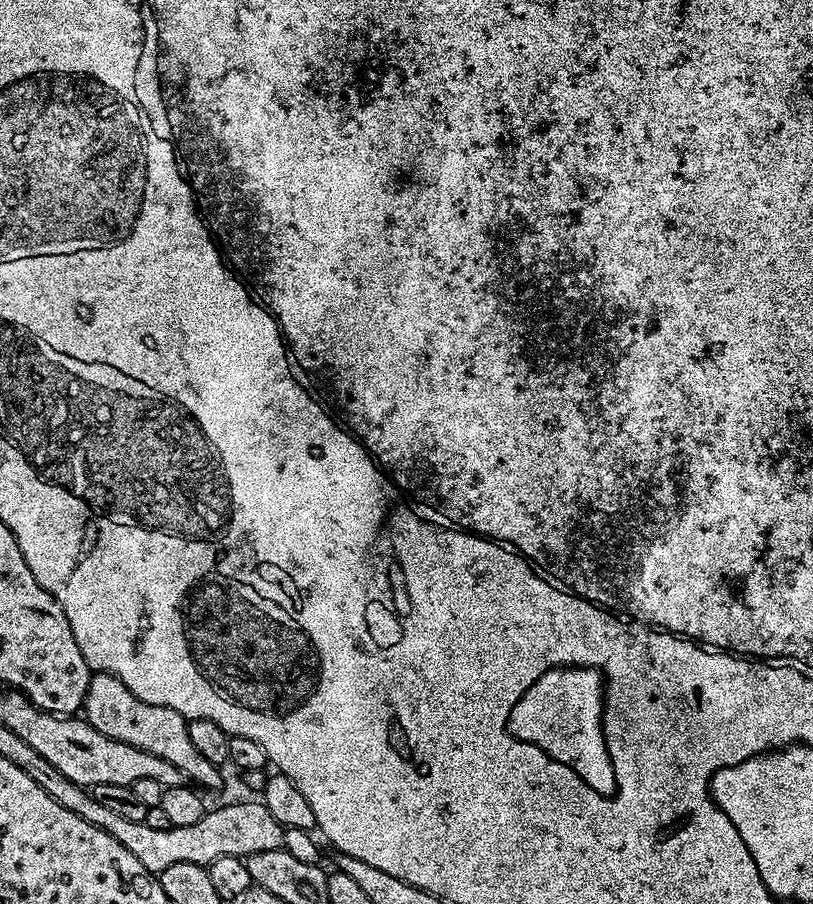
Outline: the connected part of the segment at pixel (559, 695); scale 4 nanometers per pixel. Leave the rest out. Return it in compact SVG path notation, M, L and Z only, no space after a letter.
M551 668L510 710L508 733L538 746L554 762L574 770L599 796L615 796L614 766L604 741L604 686L595 668Z

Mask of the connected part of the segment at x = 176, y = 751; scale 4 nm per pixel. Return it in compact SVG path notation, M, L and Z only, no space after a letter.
M97 672L93 675L82 712L88 723L93 724L102 734L118 742L126 742L138 750L146 750L150 754L166 758L166 762L178 766L178 770L182 770L182 774L186 774L193 785L201 789L219 786L221 769L211 764L194 747L188 729L189 721L178 714L178 710L142 702L142 698L126 690L126 686L116 676L111 676L108 672Z

